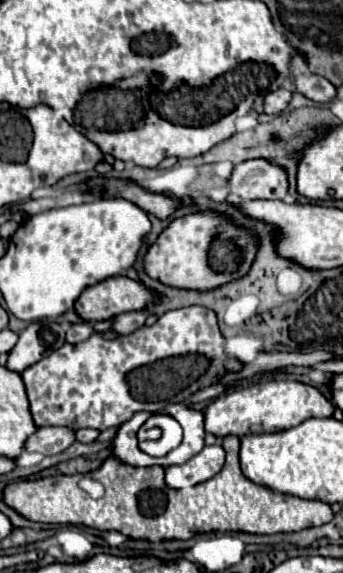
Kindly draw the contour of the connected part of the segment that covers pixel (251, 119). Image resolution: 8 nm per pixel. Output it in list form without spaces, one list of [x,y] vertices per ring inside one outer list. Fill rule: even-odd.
[[[252,109],[245,117],[235,122],[236,131],[243,132],[252,129],[259,124],[255,111]]]

